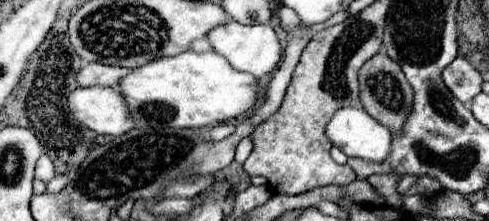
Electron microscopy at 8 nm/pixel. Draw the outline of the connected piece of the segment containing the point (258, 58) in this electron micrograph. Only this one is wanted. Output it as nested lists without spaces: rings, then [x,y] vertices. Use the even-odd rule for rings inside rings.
[[[230,22],[226,26],[220,26],[220,28],[214,28],[210,34],[208,34],[208,40],[212,44],[212,48],[222,54],[236,70],[242,70],[242,72],[250,72],[254,74],[256,78],[262,78],[266,74],[270,74],[280,58],[282,58],[282,50],[280,50],[280,42],[278,42],[278,36],[274,32],[274,28],[270,24],[256,24],[256,26],[244,26],[240,22]]]

